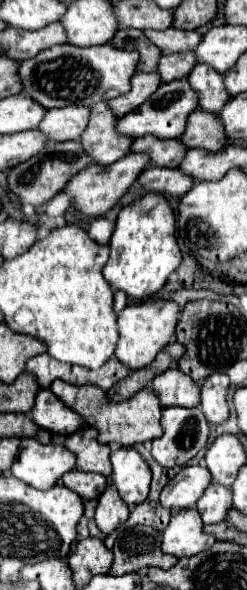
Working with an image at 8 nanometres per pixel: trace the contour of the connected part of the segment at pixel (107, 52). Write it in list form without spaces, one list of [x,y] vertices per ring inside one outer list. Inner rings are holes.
[[[59,44],[19,64],[19,78],[23,84],[21,94],[35,100],[45,110],[63,108],[71,104],[91,106],[97,102],[107,102],[129,90],[129,78],[135,74],[137,60],[137,52],[115,50],[109,44],[91,48]]]

